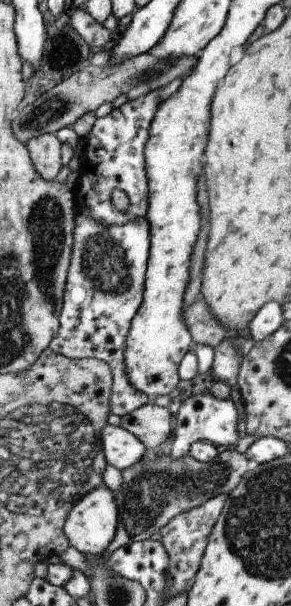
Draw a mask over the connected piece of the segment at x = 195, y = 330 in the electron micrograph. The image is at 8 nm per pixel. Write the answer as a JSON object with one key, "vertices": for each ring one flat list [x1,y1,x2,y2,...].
{"vertices":[[200,294,183,309,183,320,191,335,192,347,204,344,214,348,221,342,226,332,226,329,212,317,207,303]]}

